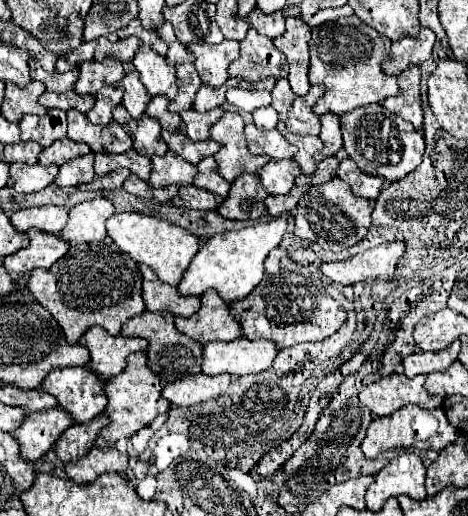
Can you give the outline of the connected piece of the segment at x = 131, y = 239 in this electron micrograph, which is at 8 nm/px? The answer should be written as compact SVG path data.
M138 212L114 214L106 222L106 230L122 252L128 252L132 260L136 260L138 264L152 266L152 270L158 272L160 280L164 280L166 284L178 284L182 280L184 270L190 266L192 258L200 248L200 238L196 238L190 230L168 220L160 220L156 216L146 216Z

